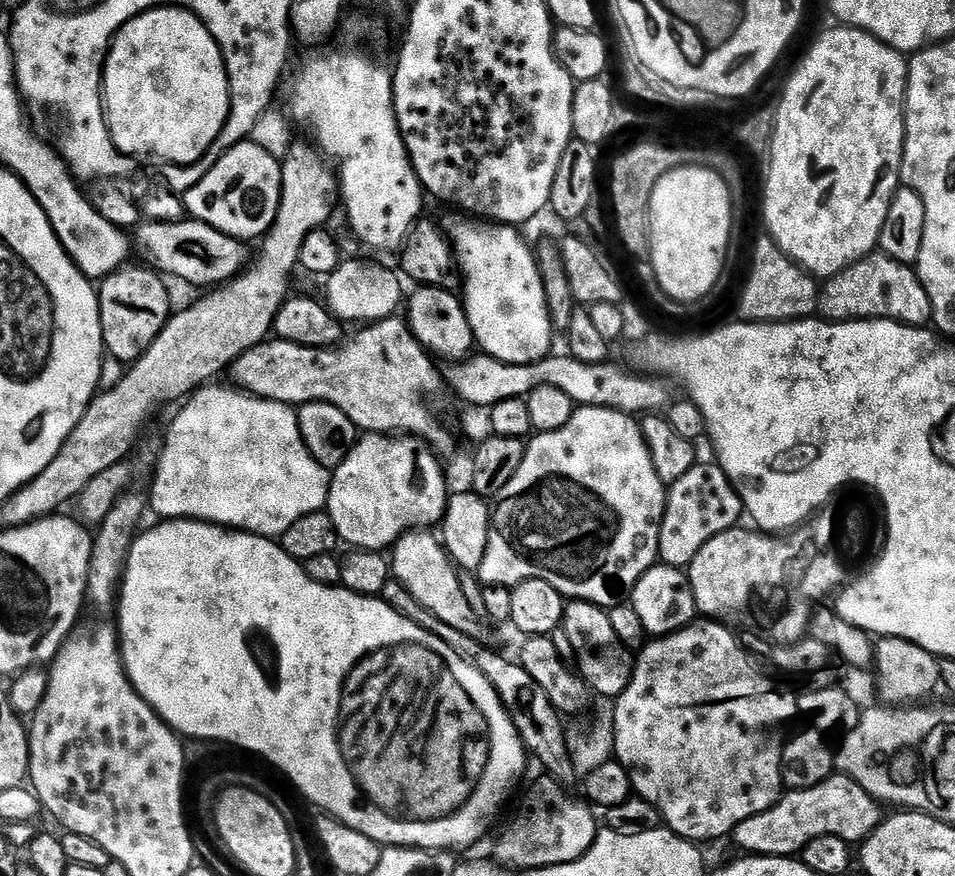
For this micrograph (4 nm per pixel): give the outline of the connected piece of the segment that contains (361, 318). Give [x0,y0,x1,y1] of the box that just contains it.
[324,259,404,324]

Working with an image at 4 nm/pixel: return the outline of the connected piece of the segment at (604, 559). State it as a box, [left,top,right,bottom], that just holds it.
[478,407,668,610]

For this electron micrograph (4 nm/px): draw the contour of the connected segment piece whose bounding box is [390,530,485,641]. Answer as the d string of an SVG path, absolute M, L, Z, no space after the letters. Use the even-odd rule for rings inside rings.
M417 530L407 532L397 540L390 552L392 575L403 588L414 594L414 598L418 598L422 606L426 606L426 610L430 610L430 614L434 614L434 618L442 618L446 626L454 626L454 630L462 630L462 634L470 634L476 640L483 641L485 637L484 624L480 621L481 613L478 608L476 613L471 598L464 593L461 573L452 563L443 539L434 533L432 530Z

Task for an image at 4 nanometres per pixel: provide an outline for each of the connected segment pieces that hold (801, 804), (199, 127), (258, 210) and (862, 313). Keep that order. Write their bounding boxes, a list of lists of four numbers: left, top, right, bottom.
[[731,774,881,857],[104,8,232,164],[183,142,282,242],[818,254,932,328]]

